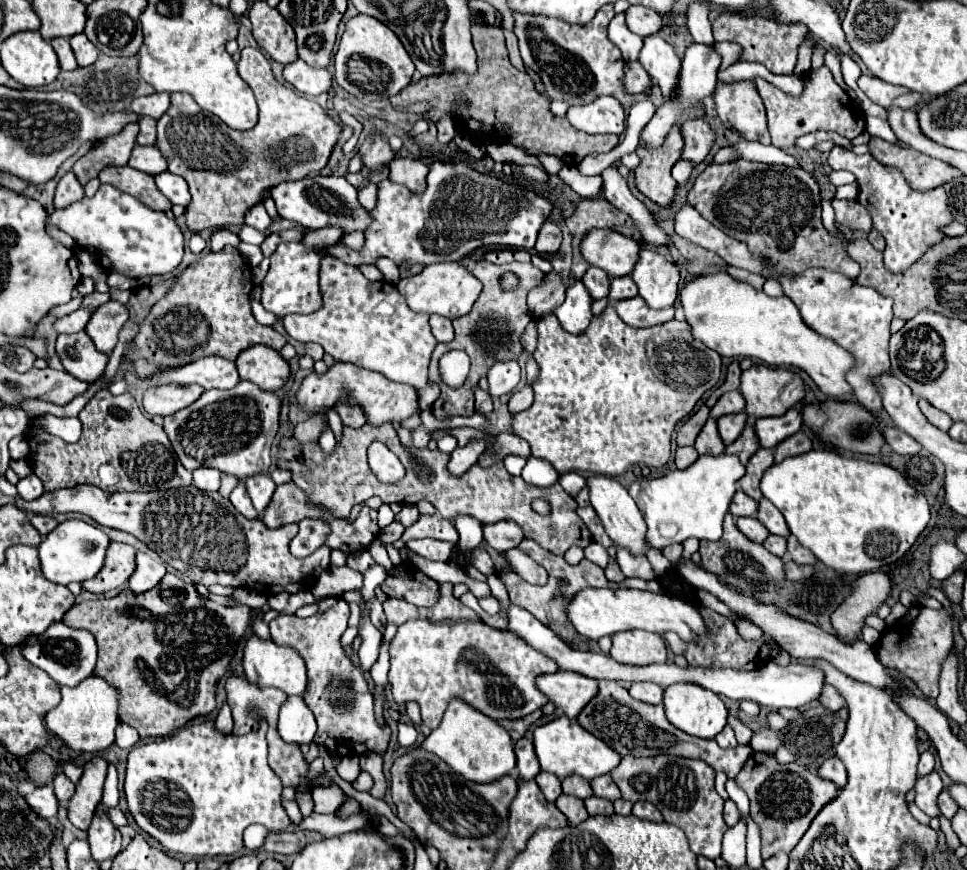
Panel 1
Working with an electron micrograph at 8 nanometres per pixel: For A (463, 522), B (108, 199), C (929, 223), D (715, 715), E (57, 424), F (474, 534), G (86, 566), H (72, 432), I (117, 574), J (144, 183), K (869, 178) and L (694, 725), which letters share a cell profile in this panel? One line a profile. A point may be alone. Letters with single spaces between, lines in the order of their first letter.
A F
B
C K
D L
E H
G
I
J

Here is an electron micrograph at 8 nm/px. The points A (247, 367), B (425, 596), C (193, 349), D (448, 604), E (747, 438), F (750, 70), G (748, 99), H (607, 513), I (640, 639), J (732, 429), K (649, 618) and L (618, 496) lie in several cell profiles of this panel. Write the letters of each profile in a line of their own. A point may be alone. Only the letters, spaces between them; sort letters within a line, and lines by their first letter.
A
B
C
D
E
F
G
H L
I
J
K

